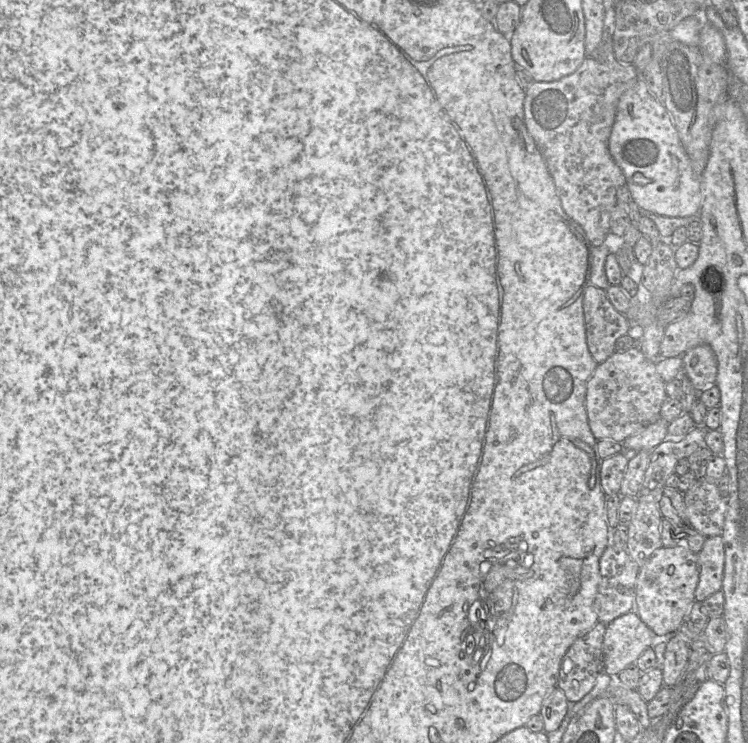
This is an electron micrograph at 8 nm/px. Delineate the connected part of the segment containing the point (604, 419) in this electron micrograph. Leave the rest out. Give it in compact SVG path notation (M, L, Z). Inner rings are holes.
M639 346L625 352L614 352L604 362L598 363L586 392L588 424L596 441L612 439L622 443L658 420L667 397L665 385L657 373L656 363L647 359Z

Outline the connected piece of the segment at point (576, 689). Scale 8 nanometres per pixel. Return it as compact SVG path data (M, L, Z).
M597 622L574 641L561 661L557 687L570 703L577 703L587 695L604 673L606 627L607 624Z

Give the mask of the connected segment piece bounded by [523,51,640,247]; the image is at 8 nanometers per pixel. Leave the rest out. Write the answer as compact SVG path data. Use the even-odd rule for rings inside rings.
M611 51L603 60L586 57L576 71L559 80L534 81L524 93L528 133L547 165L563 211L582 229L592 247L605 242L617 189L626 185L608 151L608 138L621 96L639 77L633 64L620 63Z

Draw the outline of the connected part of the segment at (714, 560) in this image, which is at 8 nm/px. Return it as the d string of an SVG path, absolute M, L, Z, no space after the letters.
M721 536L707 537L698 553L700 569L699 582L695 591L695 600L705 601L712 594L722 590L725 547Z

